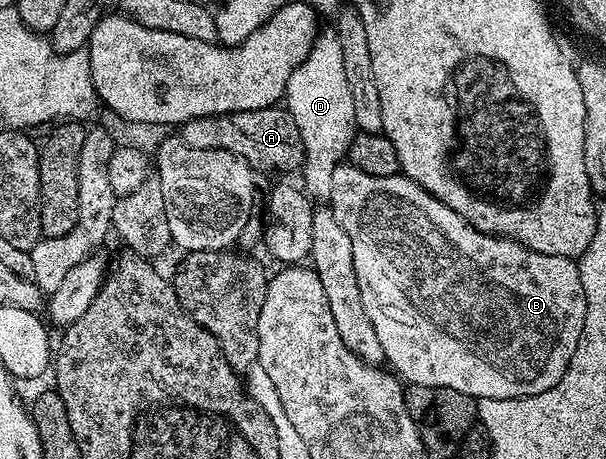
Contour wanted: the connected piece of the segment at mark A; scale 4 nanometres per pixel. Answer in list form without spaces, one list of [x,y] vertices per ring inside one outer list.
[[[275,106],[264,110],[244,110],[219,116],[205,116],[181,125],[180,139],[183,144],[196,150],[228,150],[244,162],[248,162],[255,173],[290,172],[301,169],[304,146],[300,130],[285,107]]]

